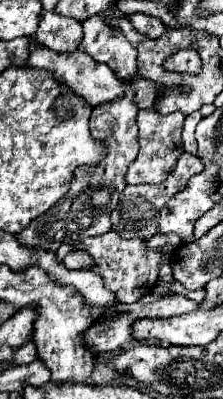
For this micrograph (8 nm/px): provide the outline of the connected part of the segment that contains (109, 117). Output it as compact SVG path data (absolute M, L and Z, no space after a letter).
M126 92L124 96L96 106L90 116L90 130L96 140L100 140L106 148L106 158L96 168L78 168L74 172L72 186L62 200L58 200L48 212L34 218L20 234L16 234L18 242L32 250L56 252L62 242L78 242L88 236L106 234L110 224L110 212L116 208L120 194L126 186L126 172L132 160L138 154L138 126L136 126L138 106L134 102L134 92Z

